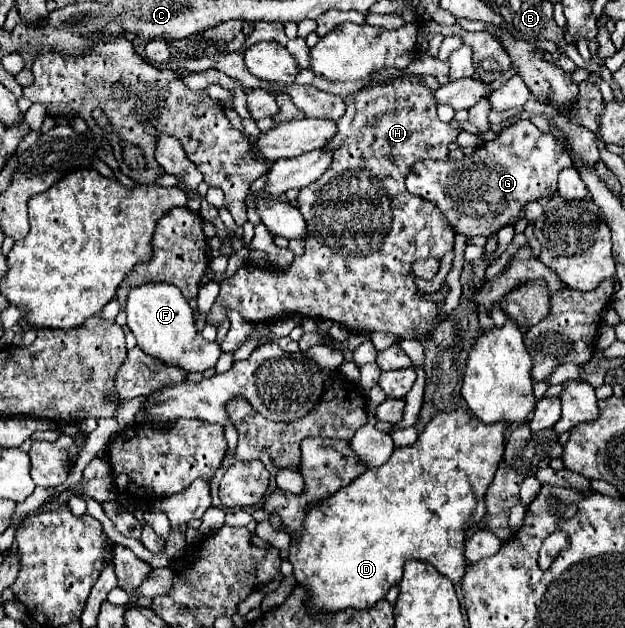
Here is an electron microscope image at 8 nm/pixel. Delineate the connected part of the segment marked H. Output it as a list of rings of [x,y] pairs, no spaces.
[[[401,75],[393,83],[363,89],[345,97],[347,111],[337,121],[337,135],[327,143],[333,149],[333,161],[329,169],[315,183],[303,187],[297,197],[299,211],[307,223],[305,253],[295,257],[293,263],[281,271],[277,271],[275,265],[261,269],[245,263],[239,267],[233,277],[221,281],[219,297],[207,313],[209,325],[219,327],[227,321],[229,309],[241,311],[241,315],[251,323],[267,323],[283,313],[299,313],[311,319],[331,319],[335,323],[343,323],[343,327],[353,333],[389,331],[401,339],[421,339],[431,335],[439,347],[453,345],[455,323],[449,319],[435,323],[435,313],[441,305],[419,297],[421,293],[413,283],[411,265],[417,259],[441,259],[453,249],[455,233],[437,205],[407,191],[405,177],[417,161],[447,159],[447,147],[457,139],[459,129],[439,121],[435,99],[431,91],[419,83],[419,79],[419,75]]]

